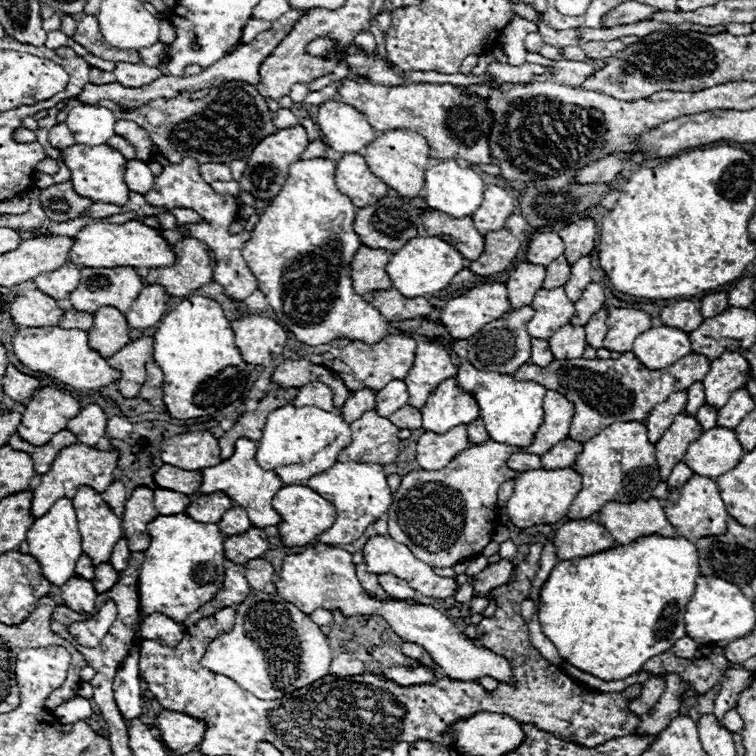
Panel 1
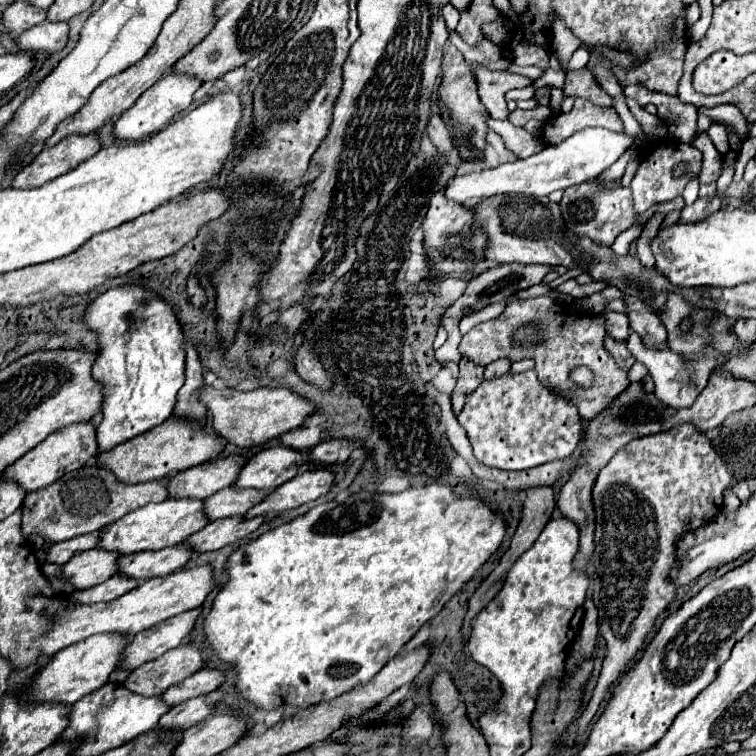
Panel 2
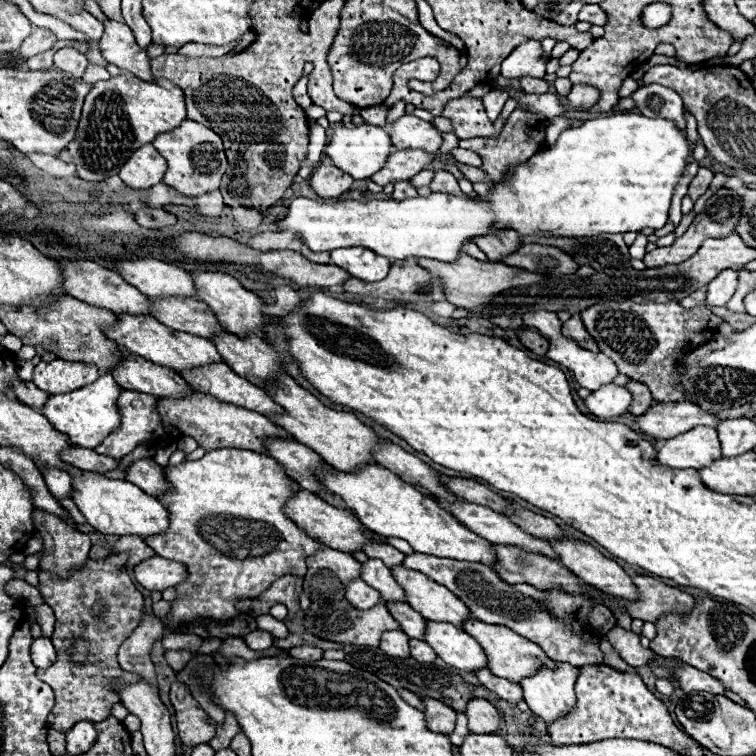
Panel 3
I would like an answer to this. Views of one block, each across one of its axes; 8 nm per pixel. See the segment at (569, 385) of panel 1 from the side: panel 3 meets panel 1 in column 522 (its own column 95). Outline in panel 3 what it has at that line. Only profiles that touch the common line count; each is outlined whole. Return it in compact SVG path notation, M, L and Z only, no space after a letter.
M54 360L54 362L40 362L34 368L34 384L38 388L46 388L48 394L58 392L72 392L86 384L92 384L100 378L100 368L84 362L68 362L68 360Z

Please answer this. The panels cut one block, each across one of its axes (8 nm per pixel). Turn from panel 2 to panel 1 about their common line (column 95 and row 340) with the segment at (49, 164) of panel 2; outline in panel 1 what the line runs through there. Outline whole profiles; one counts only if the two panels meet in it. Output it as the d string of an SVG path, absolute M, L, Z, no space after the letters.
M142 336L108 358L112 366L120 366L122 370L122 378L116 382L122 396L126 398L138 396L140 386L146 382L146 360L152 358L152 346L154 338Z

